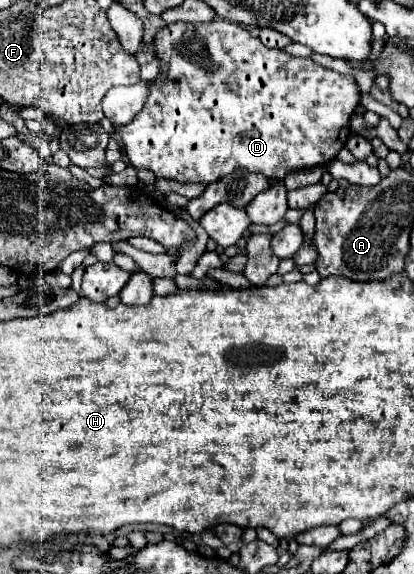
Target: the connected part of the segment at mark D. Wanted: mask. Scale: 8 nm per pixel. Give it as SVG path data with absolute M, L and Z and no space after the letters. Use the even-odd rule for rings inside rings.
M210 21L210 23L198 23L198 25L194 25L194 23L164 25L162 29L156 31L154 45L156 45L156 57L160 59L162 67L166 69L166 75L160 73L152 81L154 87L150 89L150 95L148 95L142 111L126 127L120 127L120 131L118 131L124 151L136 169L140 169L140 167L150 169L156 177L174 179L180 183L212 183L212 181L232 173L234 169L248 169L252 173L262 173L268 179L272 179L272 177L284 179L284 175L292 169L328 165L336 157L336 153L346 145L348 135L350 135L350 115L354 113L354 109L360 103L358 83L354 81L352 75L342 75L332 69L320 67L312 59L292 57L284 49L268 49L266 45L262 45L262 41L258 37L252 37L248 29L244 29L238 23L230 23L230 21Z

